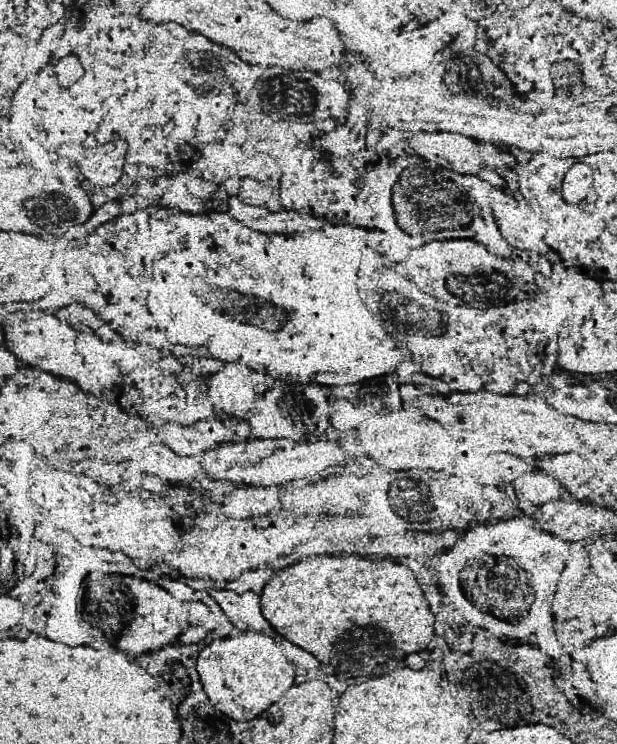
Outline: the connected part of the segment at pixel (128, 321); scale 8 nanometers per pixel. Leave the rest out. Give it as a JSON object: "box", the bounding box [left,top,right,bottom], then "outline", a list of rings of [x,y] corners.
{"box":[48,205,408,387],"outline":[[[150,205],[146,209],[138,209],[128,215],[118,215],[116,219],[96,227],[92,233],[86,233],[82,239],[74,241],[70,249],[56,253],[48,267],[48,279],[56,289],[66,289],[68,293],[74,295],[76,301],[96,309],[104,317],[104,321],[112,323],[118,331],[124,333],[124,337],[132,341],[148,343],[172,355],[208,355],[224,363],[238,363],[242,367],[248,367],[250,371],[260,371],[276,379],[288,377],[292,381],[310,381],[326,387],[338,387],[338,385],[350,385],[364,379],[388,375],[398,369],[402,359],[408,357],[408,349],[398,341],[394,341],[374,321],[372,313],[366,309],[364,301],[360,299],[360,293],[356,287],[358,265],[360,265],[360,253],[366,247],[368,247],[368,231],[360,227],[338,225],[338,227],[332,227],[328,235],[324,233],[260,235],[258,231],[244,227],[230,211],[214,211],[208,215],[198,215],[198,213],[180,213],[174,205]]]}

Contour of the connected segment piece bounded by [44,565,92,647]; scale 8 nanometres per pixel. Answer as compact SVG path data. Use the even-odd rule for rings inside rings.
M70 565L64 571L64 591L60 610L50 617L46 624L46 637L50 641L62 643L66 647L78 647L84 645L88 634L92 633L92 627L86 623L83 613L83 594L81 594L82 582L91 571L76 571L70 569Z

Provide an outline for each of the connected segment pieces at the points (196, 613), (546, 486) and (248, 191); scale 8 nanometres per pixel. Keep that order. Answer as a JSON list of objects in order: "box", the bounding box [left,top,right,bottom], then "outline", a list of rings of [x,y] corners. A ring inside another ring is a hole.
[{"box":[188,601,218,633],"outline":[[[202,601],[188,603],[188,611],[190,611],[190,623],[196,625],[196,627],[202,627],[206,633],[210,633],[218,627],[214,613]]]},{"box":[516,471,564,505],"outline":[[[544,471],[526,473],[516,483],[516,489],[530,503],[536,503],[536,505],[548,503],[548,501],[554,501],[554,499],[562,499],[562,495],[564,495],[564,487],[560,485],[560,481],[556,481],[552,475],[548,475]]]},{"box":[240,177,274,205],"outline":[[[246,177],[246,179],[242,181],[242,193],[240,193],[240,197],[242,197],[242,201],[244,201],[244,203],[266,205],[266,203],[268,203],[268,199],[272,197],[272,193],[274,193],[274,189],[272,189],[272,187],[264,185],[264,183],[256,181],[256,179]]]}]

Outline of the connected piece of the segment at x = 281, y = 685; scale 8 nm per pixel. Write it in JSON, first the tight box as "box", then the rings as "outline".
{"box":[198,633,294,721],"outline":[[[246,633],[226,639],[214,639],[198,659],[208,699],[236,721],[252,721],[260,711],[276,703],[294,683],[294,669],[278,651],[274,639],[266,633]]]}

